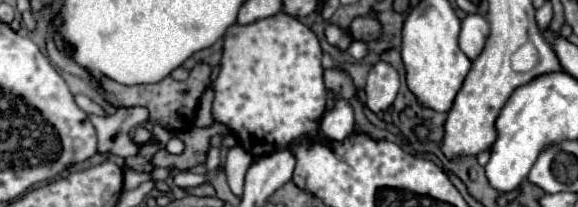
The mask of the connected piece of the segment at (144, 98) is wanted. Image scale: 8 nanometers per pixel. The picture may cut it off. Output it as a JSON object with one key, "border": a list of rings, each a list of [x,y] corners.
{"border":[[[200,63],[190,71],[190,79],[186,83],[174,81],[172,77],[162,79],[156,85],[116,85],[116,81],[108,81],[108,77],[100,75],[100,83],[106,91],[106,101],[110,101],[116,107],[134,107],[134,105],[144,105],[150,109],[150,121],[160,121],[166,129],[188,129],[188,125],[192,125],[192,115],[196,109],[196,103],[200,99],[200,95],[204,93],[204,89],[210,83],[210,67]]]}

